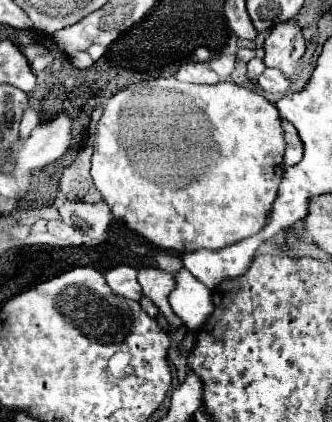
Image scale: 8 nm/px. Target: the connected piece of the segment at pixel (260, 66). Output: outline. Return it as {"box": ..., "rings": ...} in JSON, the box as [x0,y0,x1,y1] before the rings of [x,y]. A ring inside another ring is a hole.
{"box":[248,57,266,81],"rings":[[[254,57],[254,59],[248,61],[248,77],[250,77],[252,81],[256,81],[256,79],[262,75],[264,69],[266,69],[266,65],[264,65],[264,61],[262,61],[260,57]]]}

